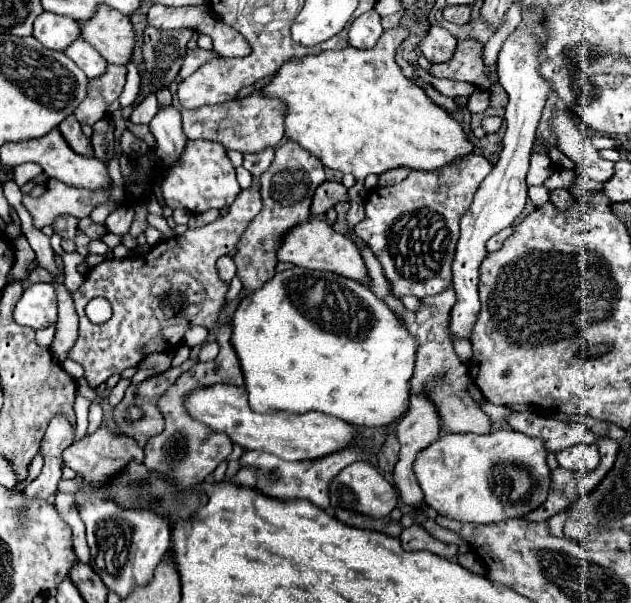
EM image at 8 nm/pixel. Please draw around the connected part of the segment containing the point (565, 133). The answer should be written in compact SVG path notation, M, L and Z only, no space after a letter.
M556 107L556 115L552 117L552 129L556 133L558 147L580 167L584 175L598 183L606 183L614 175L614 163L600 157L600 150L592 145L591 137L582 137L560 107Z

